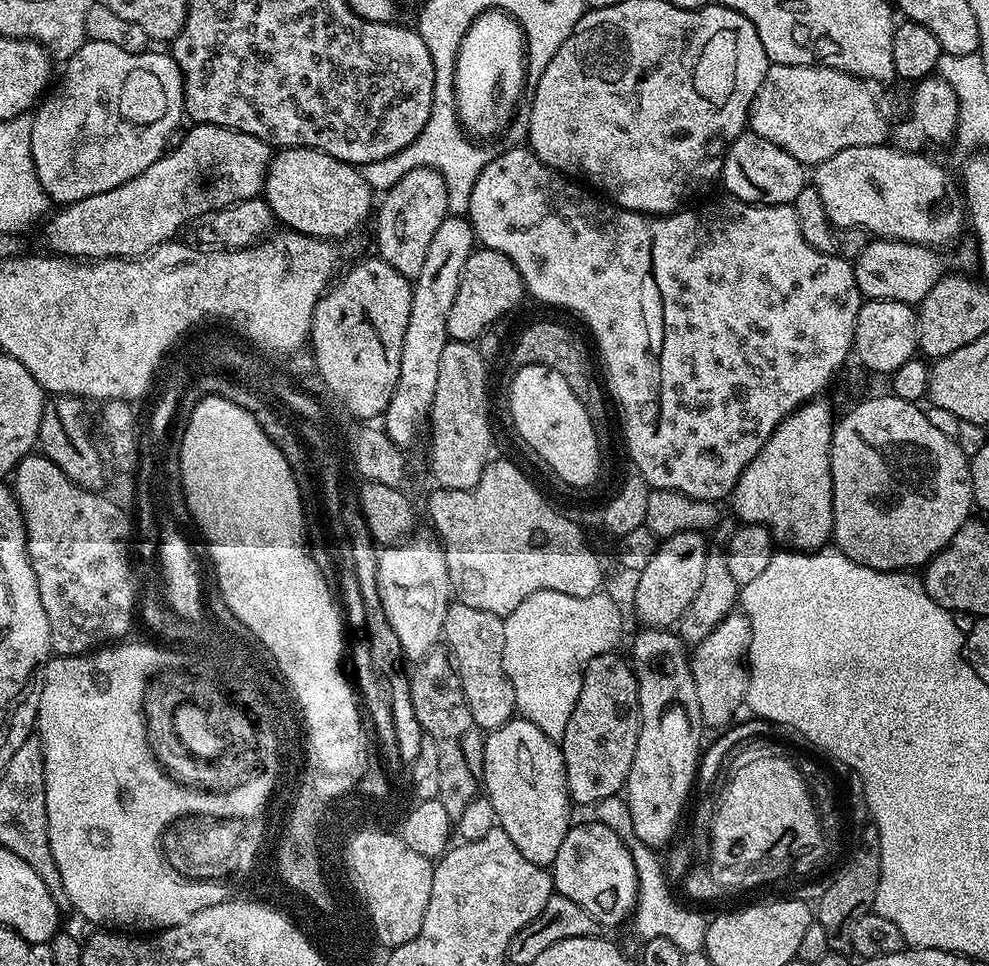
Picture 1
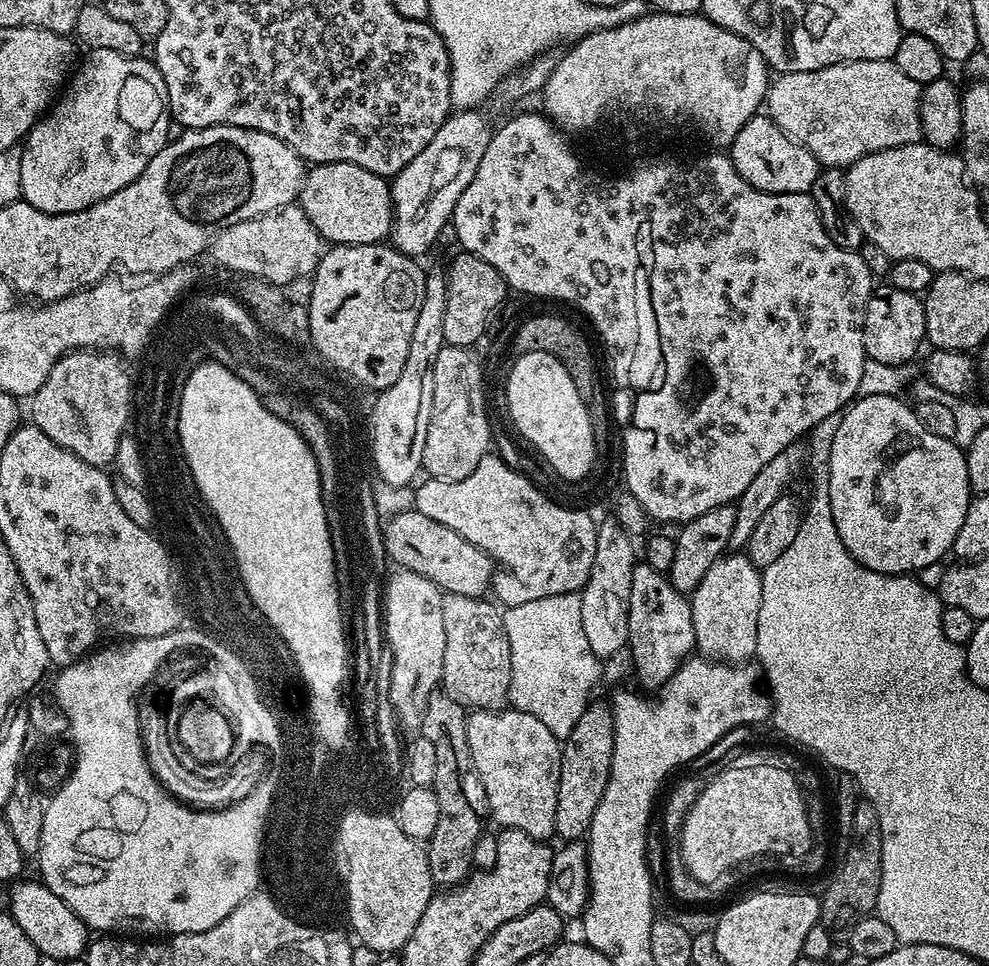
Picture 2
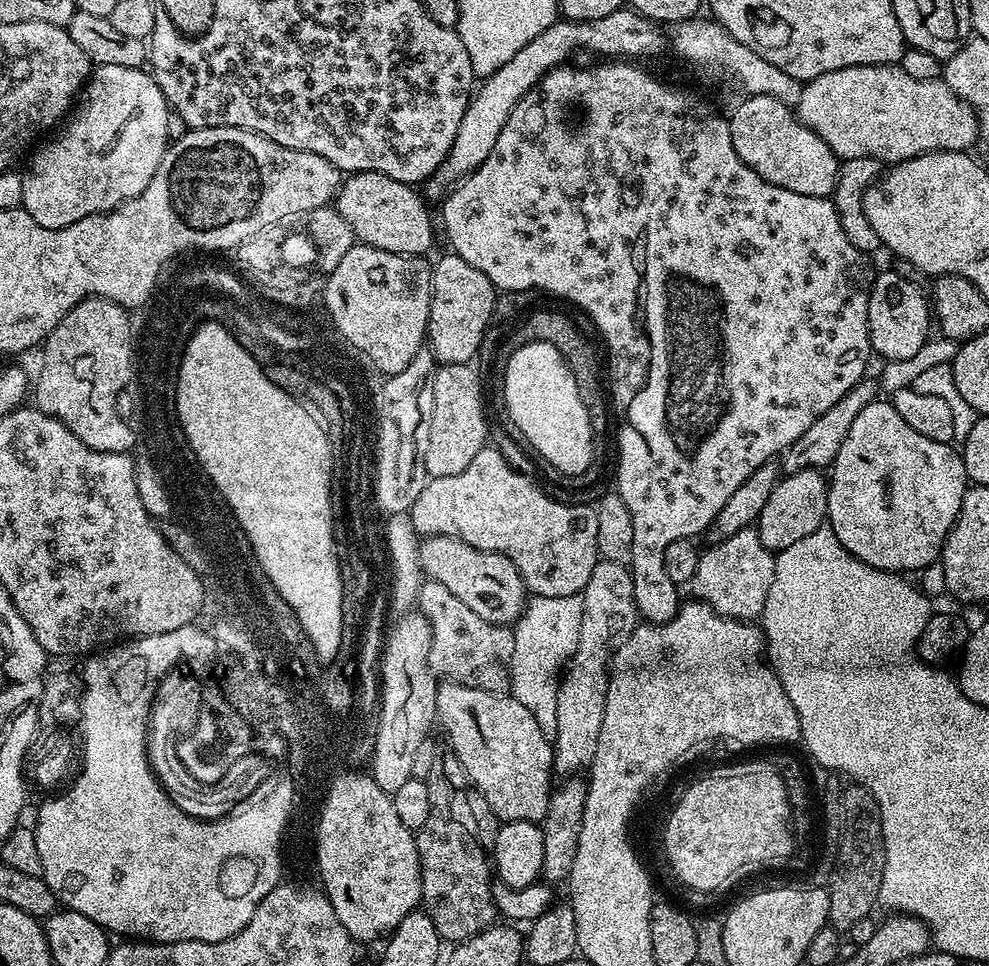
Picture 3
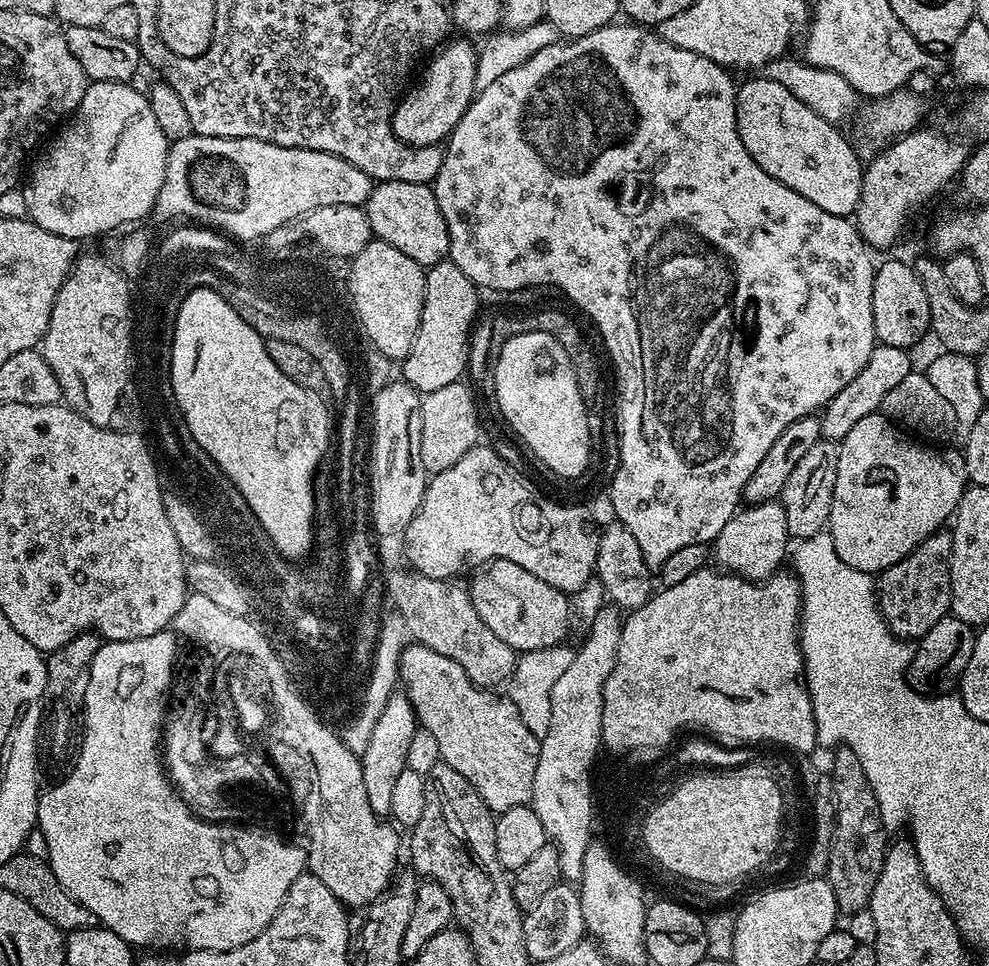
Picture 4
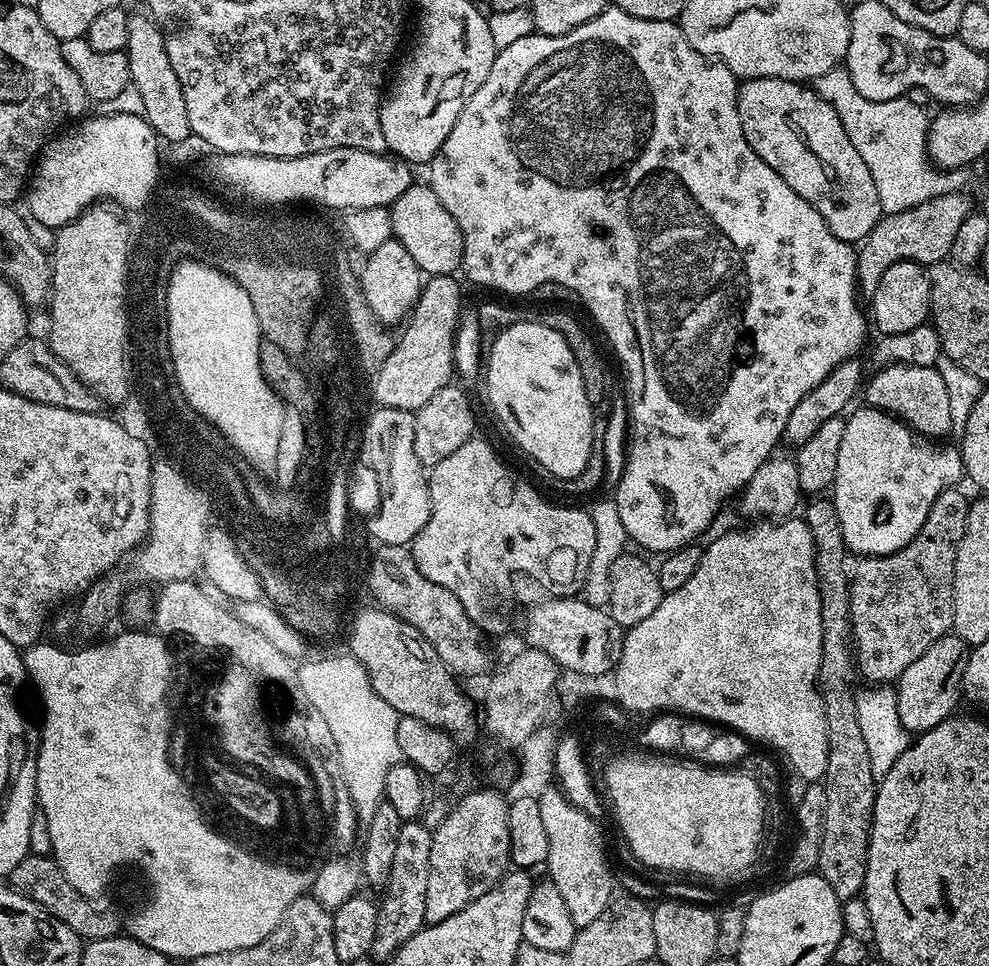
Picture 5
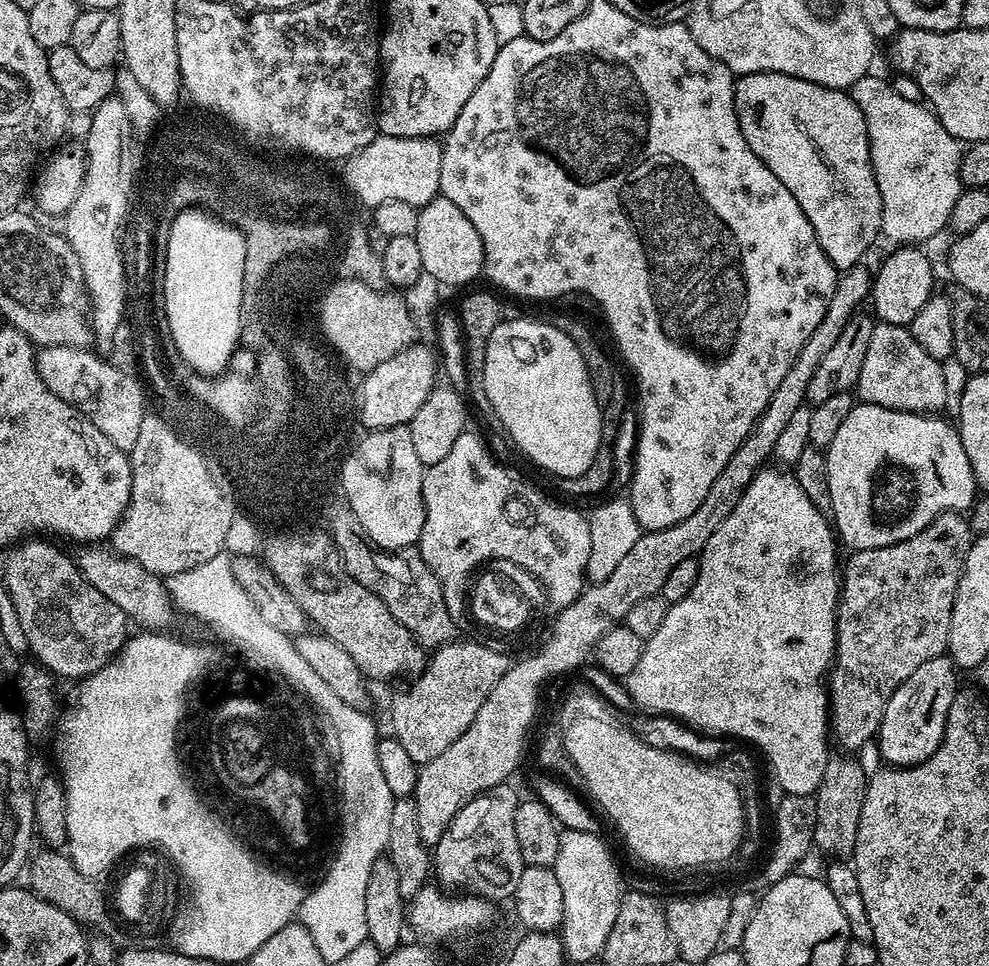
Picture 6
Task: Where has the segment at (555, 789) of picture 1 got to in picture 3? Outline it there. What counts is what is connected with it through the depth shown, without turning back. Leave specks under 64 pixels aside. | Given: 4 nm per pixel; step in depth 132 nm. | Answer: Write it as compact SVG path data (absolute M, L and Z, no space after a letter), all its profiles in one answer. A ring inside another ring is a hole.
M444 682L436 689L436 718L439 727L444 727L452 752L464 772L476 783L484 795L488 808L497 816L497 821L531 820L543 821L548 803L554 791L554 744L549 736L534 722L534 714L522 706L510 694L487 692L470 686Z

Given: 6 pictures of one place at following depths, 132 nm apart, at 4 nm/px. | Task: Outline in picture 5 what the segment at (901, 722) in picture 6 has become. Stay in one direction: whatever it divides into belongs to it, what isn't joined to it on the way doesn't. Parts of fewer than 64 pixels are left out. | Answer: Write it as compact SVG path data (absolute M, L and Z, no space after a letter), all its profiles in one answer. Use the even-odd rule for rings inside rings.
M949 634L938 638L938 642L931 644L926 654L922 654L922 658L910 662L900 679L895 681L898 714L909 733L928 732L957 711L956 703L962 700L962 685L969 651L970 645L958 635Z

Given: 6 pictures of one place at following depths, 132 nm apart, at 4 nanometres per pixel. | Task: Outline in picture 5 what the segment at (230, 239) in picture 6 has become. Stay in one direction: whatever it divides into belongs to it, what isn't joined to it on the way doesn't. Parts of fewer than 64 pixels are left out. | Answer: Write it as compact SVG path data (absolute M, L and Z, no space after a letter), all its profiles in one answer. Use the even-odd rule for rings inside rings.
M189 266L176 271L174 350L180 357L175 366L177 386L190 407L220 432L241 460L247 460L257 473L268 474L276 466L280 431L286 423L286 404L262 374L258 317L253 312L253 303L242 286L228 284L223 277L208 273L208 268Z

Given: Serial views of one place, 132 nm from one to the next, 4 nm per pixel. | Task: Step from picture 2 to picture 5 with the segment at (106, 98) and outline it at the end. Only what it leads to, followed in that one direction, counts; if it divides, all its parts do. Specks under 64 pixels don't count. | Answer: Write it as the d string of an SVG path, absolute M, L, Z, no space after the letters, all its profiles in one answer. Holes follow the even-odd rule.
M92 114L72 127L44 145L34 164L34 175L26 184L30 214L52 229L76 220L93 204L110 196L120 196L116 204L124 210L136 204L150 187L154 171L162 165L161 145L144 116Z

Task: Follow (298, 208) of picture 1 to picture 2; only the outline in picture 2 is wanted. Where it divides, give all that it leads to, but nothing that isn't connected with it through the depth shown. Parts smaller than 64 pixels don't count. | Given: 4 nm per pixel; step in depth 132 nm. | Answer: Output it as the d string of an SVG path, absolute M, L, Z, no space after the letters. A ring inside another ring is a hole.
M350 162L314 164L307 169L298 197L300 208L310 218L321 241L333 244L378 244L389 239L392 231L392 190L385 177Z

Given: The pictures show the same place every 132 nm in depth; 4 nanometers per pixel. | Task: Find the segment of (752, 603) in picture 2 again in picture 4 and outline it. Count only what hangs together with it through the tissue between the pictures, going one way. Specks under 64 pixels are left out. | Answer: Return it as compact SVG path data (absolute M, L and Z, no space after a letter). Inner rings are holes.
M778 502L741 507L732 515L730 522L726 522L726 526L722 526L722 534L718 534L718 538L714 541L714 560L717 560L715 563L723 571L743 576L744 579L753 582L766 580L769 576L779 573L781 571L780 563L783 560L785 563L789 552L790 537L786 526L786 510Z

